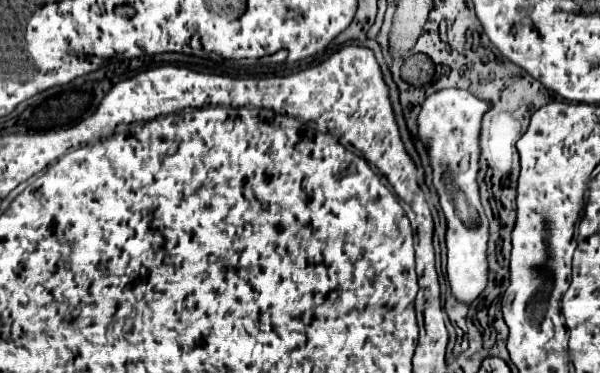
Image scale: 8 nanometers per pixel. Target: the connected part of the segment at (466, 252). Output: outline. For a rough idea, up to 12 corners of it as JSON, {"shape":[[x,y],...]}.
{"shape":[[465,89],[419,113],[447,219],[447,279],[459,303],[487,287],[489,221],[479,201],[487,103]]}

